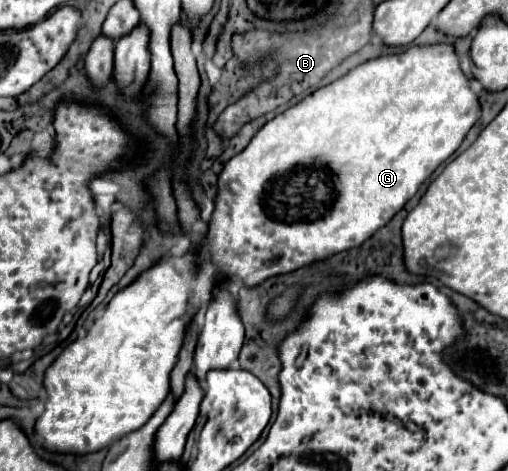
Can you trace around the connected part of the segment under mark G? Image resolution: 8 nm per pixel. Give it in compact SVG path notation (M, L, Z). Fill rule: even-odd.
M442 43L442 45L428 45L428 47L410 47L406 53L386 55L386 57L372 59L372 61L368 61L364 65L358 65L350 73L340 77L338 81L334 81L334 83L330 83L326 87L320 87L312 95L304 97L296 107L290 107L282 115L278 115L272 121L268 121L254 135L250 145L242 153L234 155L224 165L222 173L218 175L218 193L216 193L216 199L214 199L214 211L210 215L208 231L204 235L202 247L190 249L182 257L170 255L166 259L160 259L150 269L140 273L136 277L136 281L132 281L128 287L124 287L122 291L118 291L112 297L112 301L108 303L104 315L94 321L94 325L90 327L88 335L84 339L78 339L78 341L70 343L60 353L60 357L46 369L44 387L46 387L46 393L48 393L48 401L46 401L46 411L42 413L42 417L36 423L36 433L44 439L44 447L46 449L54 449L58 453L86 455L86 453L94 453L94 451L100 451L104 447L110 447L110 443L114 443L114 439L120 439L122 435L128 435L130 431L136 431L138 427L142 427L142 423L146 423L146 419L150 419L150 415L166 399L168 389L170 389L170 371L174 369L178 353L182 349L186 327L190 325L190 321L196 317L196 313L200 309L208 307L208 303L212 301L210 293L214 291L214 285L220 279L228 279L230 281L232 277L238 277L244 287L256 287L256 285L264 283L270 277L286 275L286 273L292 273L292 271L296 271L300 267L306 267L306 265L310 265L314 261L328 259L330 255L336 255L340 251L348 251L352 247L360 247L366 239L370 239L374 235L374 231L384 227L406 205L406 201L416 195L416 191L424 183L424 179L428 179L436 171L436 167L442 161L446 161L460 147L462 139L466 137L466 133L470 131L470 127L476 123L478 117L480 117L478 99L468 87L468 79L466 79L466 75L460 69L460 63L458 63L458 57L454 53L454 47L448 45L448 43ZM226 255L228 255L228 267L222 265L222 261L226 261L224 259Z

